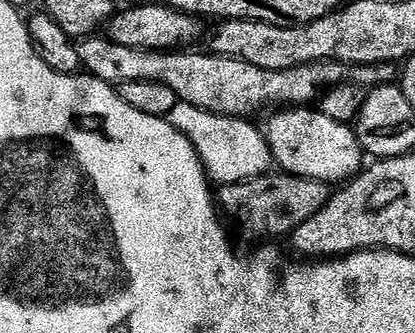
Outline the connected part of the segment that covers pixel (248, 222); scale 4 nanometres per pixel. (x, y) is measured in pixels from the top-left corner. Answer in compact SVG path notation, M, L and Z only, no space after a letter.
M270 171L265 174L258 175L255 178L247 179L245 182L241 183L233 183L226 184L220 191L222 191L221 195L218 194L218 202L222 212L226 215L232 215L234 221L241 227L242 231L246 233L249 237L259 237L261 235L283 235L283 237L288 236L292 231L295 230L296 227L299 227L301 224L308 220L309 217L313 215L315 212L319 212L320 209L324 206L327 200L327 190L326 184L323 183L322 180L309 179L305 177L301 177L299 175L290 175L284 171Z

